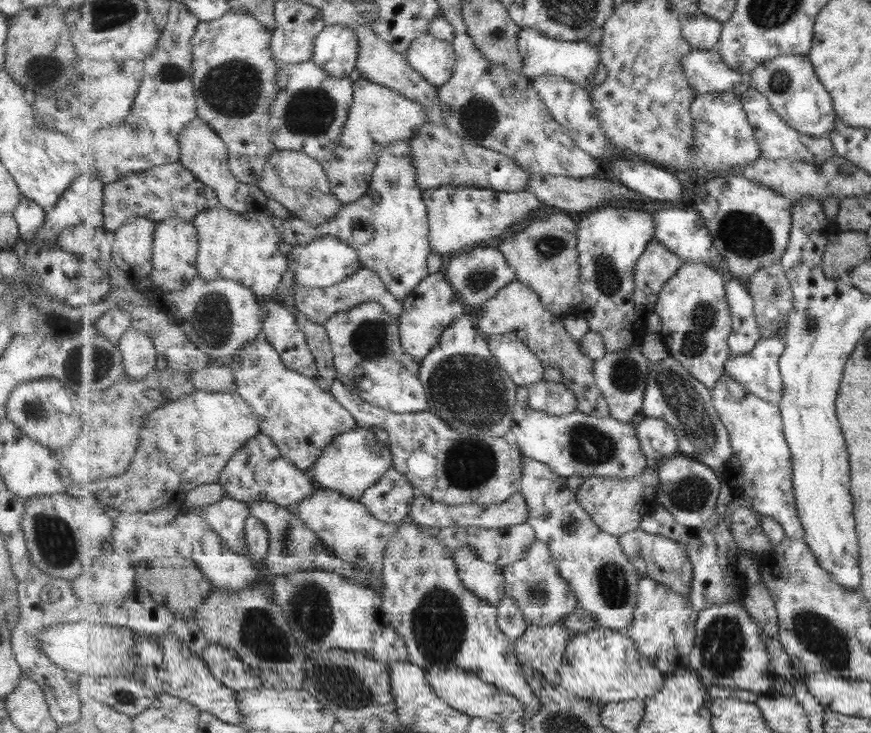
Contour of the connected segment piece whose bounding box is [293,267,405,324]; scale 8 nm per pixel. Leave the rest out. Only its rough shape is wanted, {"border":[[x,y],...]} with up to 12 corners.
{"border":[[361,268],[329,288],[295,284],[295,306],[313,322],[363,302],[404,313],[380,274]]}

